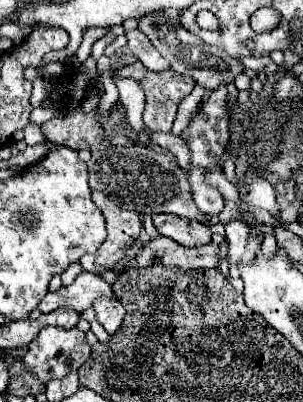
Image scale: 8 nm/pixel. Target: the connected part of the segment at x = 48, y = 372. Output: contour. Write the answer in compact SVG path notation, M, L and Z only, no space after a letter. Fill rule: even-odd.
M47 326L39 332L39 336L29 344L27 354L23 356L23 366L29 374L33 374L35 378L39 378L43 384L47 384L53 378L63 378L65 374L77 372L81 368L81 364L91 356L91 346L85 340L85 334L77 328L71 330L63 330L63 328L55 328L55 326Z

